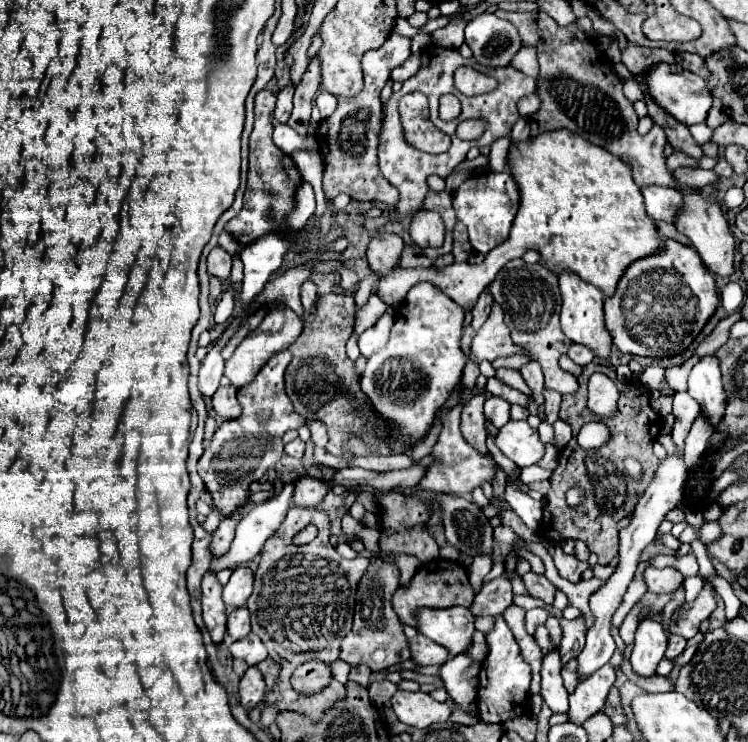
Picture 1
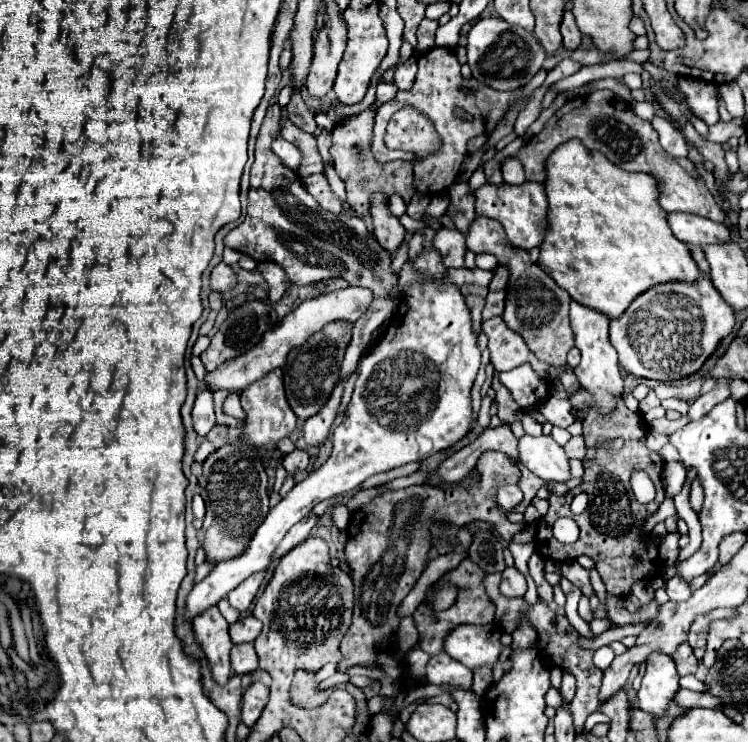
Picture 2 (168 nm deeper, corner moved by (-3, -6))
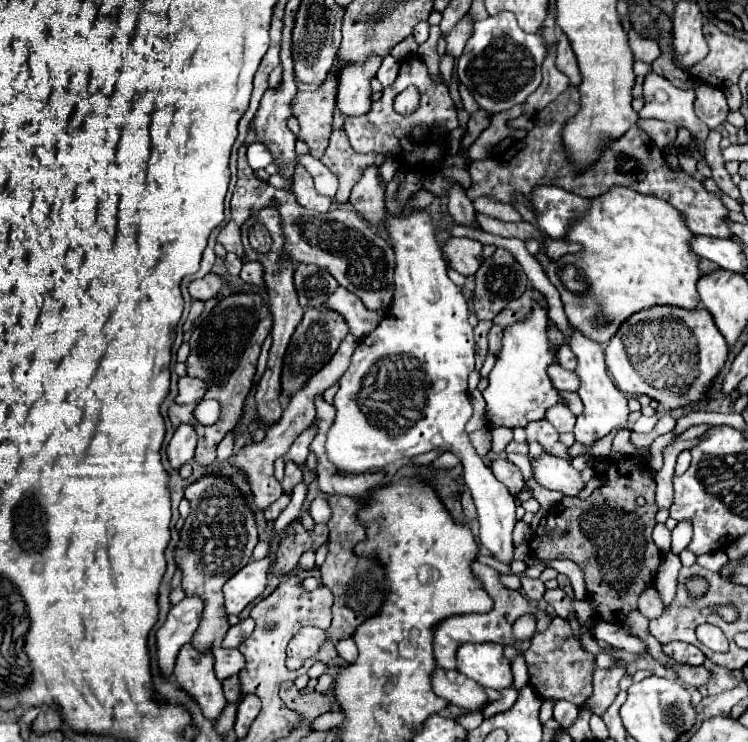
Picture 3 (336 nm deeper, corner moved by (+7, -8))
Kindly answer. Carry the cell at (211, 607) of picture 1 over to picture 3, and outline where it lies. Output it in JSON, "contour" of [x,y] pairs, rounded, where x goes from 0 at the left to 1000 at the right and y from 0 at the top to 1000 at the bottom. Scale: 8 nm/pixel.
{"contour":[[[257,869],[243,872],[233,899],[233,918],[243,931],[265,945],[275,969],[291,972],[302,942],[297,920],[286,910],[286,885],[281,877],[267,880]]]}

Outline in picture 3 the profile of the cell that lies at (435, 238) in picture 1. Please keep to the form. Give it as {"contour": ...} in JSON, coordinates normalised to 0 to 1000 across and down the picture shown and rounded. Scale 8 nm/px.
{"contour":[[[604,319],[591,330],[591,338],[599,346],[602,357],[620,373],[634,371],[644,354],[644,327],[634,322]]]}

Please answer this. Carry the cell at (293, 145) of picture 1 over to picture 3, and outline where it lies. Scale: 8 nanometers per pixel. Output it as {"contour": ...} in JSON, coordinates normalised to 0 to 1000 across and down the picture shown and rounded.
{"contour":[[[334,193],[329,201],[329,212],[332,212],[332,220],[337,228],[353,228],[358,220],[364,220],[361,206],[348,193]]]}

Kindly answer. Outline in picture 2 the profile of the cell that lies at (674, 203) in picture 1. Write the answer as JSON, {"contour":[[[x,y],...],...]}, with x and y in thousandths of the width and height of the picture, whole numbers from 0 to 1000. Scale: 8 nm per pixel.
{"contour":[[[890,287],[890,298],[898,309],[898,314],[925,330],[944,330],[944,327],[963,327],[976,325],[976,311],[968,301],[957,301],[952,295],[928,290],[928,287]]]}

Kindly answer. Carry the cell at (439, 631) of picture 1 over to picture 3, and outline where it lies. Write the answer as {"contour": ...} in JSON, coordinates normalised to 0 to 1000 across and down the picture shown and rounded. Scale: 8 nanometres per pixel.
{"contour":[[[623,867],[612,875],[612,904],[634,915],[644,926],[663,931],[684,923],[682,891],[674,885],[671,869],[660,867]]]}

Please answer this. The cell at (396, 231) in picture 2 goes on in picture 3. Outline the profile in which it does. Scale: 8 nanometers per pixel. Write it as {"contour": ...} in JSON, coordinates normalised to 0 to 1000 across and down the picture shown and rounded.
{"contour":[[[489,225],[481,244],[473,249],[468,263],[468,276],[497,303],[513,301],[516,295],[516,271],[513,271],[516,247],[508,239],[505,225]]]}

